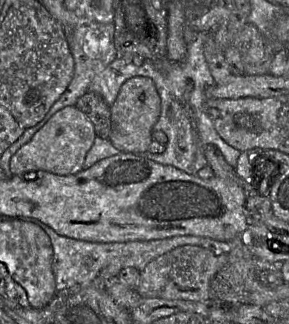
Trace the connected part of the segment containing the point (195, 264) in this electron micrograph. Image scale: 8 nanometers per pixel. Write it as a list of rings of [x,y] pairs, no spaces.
[[[201,246],[177,247],[153,259],[140,271],[140,279],[135,290],[142,298],[210,301],[210,283],[227,261],[227,254],[217,254]]]

